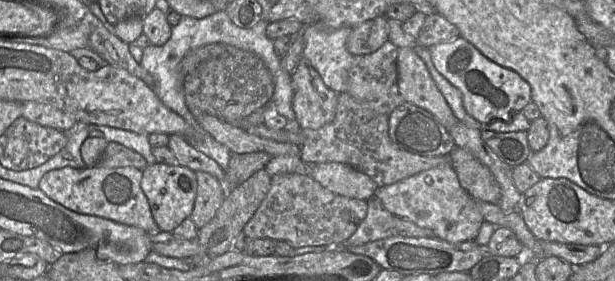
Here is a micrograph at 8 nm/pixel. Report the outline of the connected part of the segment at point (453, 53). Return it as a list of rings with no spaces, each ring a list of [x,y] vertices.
[[[462,36],[451,42],[426,48],[429,48],[432,62],[438,72],[461,91],[465,111],[482,125],[496,119],[507,119],[514,112],[522,112],[532,101],[531,86],[526,80],[514,70],[488,59]]]

